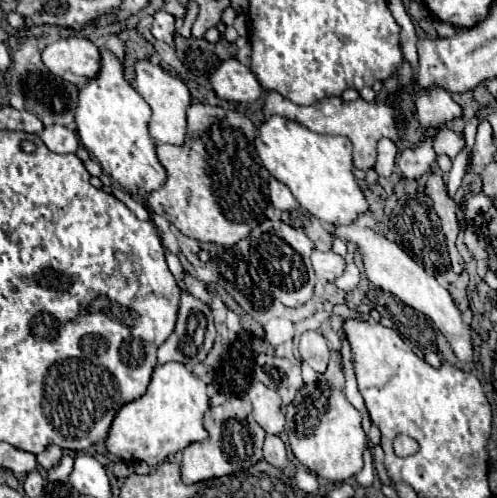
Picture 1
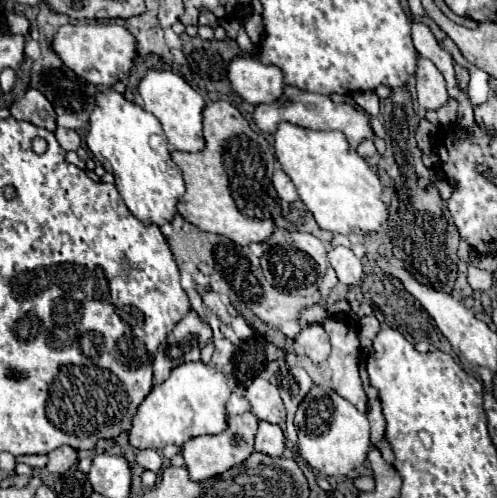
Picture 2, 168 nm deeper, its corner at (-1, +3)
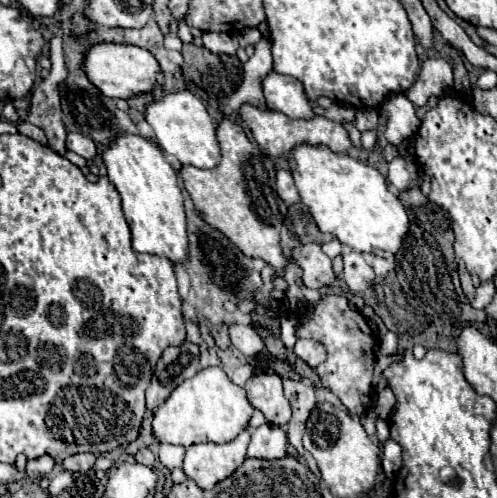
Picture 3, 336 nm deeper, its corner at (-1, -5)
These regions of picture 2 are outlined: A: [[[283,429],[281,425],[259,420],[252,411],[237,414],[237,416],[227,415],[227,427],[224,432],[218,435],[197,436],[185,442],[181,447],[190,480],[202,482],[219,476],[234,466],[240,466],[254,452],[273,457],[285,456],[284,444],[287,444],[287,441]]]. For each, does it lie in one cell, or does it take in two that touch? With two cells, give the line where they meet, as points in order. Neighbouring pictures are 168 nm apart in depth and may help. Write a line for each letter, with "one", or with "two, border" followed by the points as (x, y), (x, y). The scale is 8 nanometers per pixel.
A: two, border (261, 421), (256, 428), (254, 438), (255, 451)

